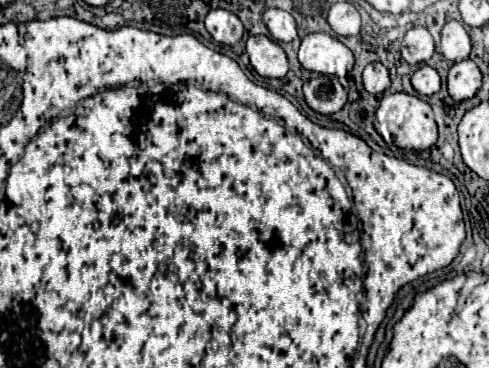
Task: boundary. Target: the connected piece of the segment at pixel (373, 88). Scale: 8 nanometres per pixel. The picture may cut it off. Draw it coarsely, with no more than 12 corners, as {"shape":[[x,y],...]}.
{"shape":[[380,62],[364,68],[362,80],[370,94],[390,88],[388,68]]}

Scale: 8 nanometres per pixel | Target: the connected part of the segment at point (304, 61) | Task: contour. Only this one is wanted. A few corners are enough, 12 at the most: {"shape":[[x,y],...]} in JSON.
{"shape":[[308,34],[300,64],[316,74],[346,76],[352,52],[330,34]]}

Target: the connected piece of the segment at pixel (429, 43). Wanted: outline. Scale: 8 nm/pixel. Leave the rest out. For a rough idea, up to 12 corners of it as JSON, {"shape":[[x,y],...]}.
{"shape":[[424,26],[406,32],[400,52],[408,64],[434,54],[434,38]]}

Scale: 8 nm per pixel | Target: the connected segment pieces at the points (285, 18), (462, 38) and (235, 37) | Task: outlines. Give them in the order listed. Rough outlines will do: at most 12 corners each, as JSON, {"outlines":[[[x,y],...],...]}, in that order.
{"outlines":[[[268,8],[262,20],[278,42],[292,42],[296,22],[280,8]],[[446,22],[442,54],[462,62],[470,56],[470,36],[460,22]],[[210,10],[206,30],[220,44],[242,38],[242,22],[228,10]]]}

